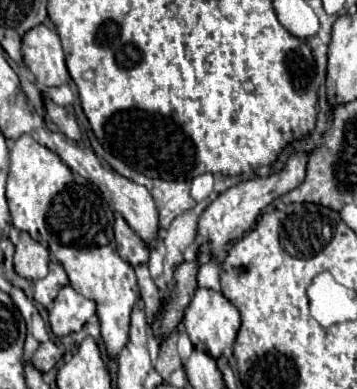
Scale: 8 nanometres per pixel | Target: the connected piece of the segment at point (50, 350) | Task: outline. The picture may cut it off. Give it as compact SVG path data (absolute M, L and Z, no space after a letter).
M45 341L39 345L39 349L35 351L31 363L41 371L41 373L47 373L51 371L57 361L63 357L63 345L57 343L57 341Z

